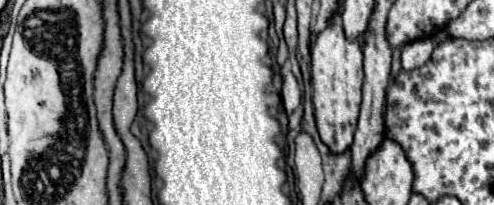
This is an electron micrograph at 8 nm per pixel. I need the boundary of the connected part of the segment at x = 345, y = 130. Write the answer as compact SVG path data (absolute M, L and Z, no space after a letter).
M341 24L327 26L315 40L311 50L311 86L315 122L323 144L333 154L343 154L353 144L357 130L357 118L361 108L361 84L363 84L363 52L359 42L349 42Z

